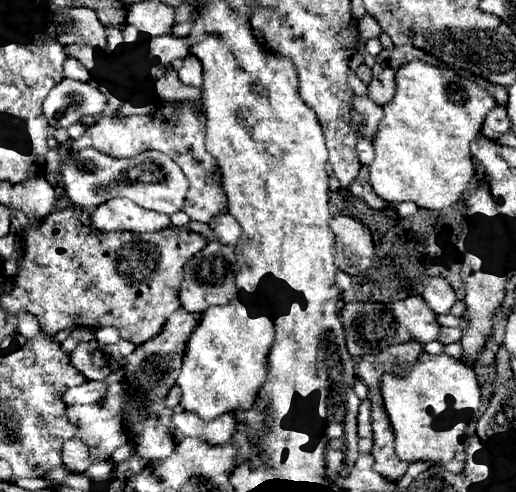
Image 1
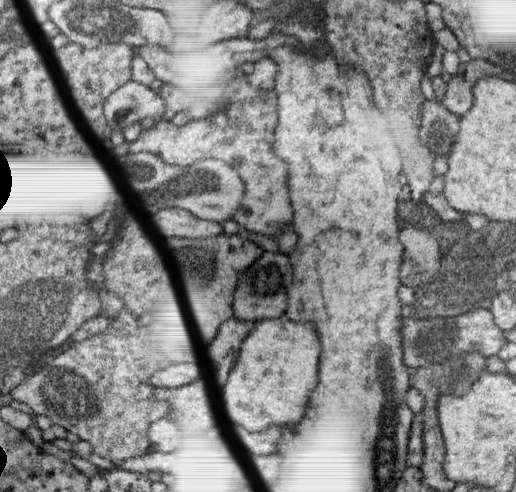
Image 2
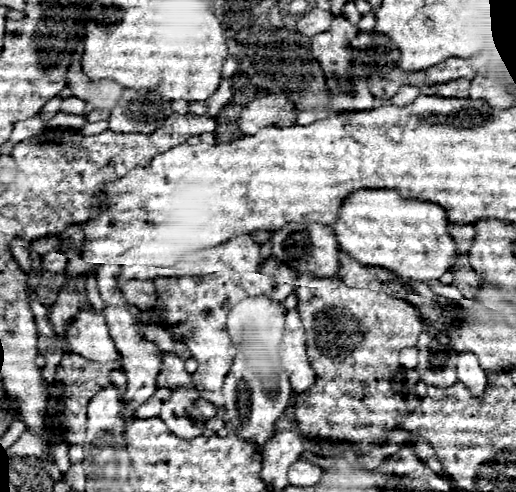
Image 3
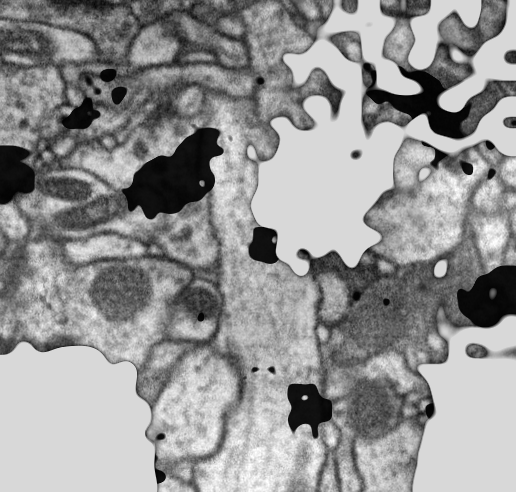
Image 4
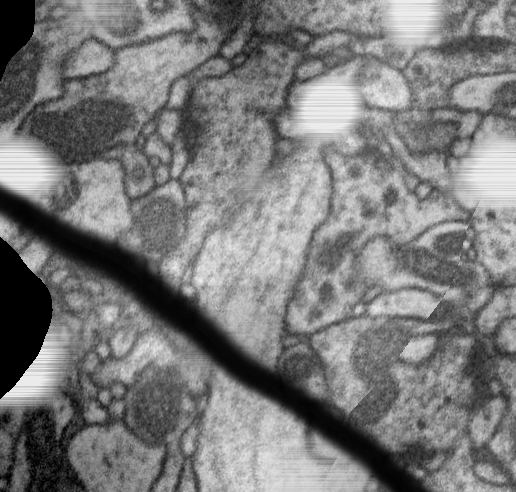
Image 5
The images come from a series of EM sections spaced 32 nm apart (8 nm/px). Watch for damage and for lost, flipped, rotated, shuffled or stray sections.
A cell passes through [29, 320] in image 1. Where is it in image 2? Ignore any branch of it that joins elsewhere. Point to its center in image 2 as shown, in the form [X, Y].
[112, 306]

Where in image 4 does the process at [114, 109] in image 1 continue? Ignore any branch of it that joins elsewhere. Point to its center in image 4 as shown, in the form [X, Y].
[103, 121]

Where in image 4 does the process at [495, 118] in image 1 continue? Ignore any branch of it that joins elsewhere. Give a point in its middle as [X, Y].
[486, 200]

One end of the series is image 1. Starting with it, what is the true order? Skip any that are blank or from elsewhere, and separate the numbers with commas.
1, 2, 3, 4, 5

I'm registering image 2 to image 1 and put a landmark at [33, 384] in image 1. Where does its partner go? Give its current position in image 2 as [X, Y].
[116, 367]

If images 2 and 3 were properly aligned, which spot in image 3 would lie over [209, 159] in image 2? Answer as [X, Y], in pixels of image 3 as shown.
[225, 328]

